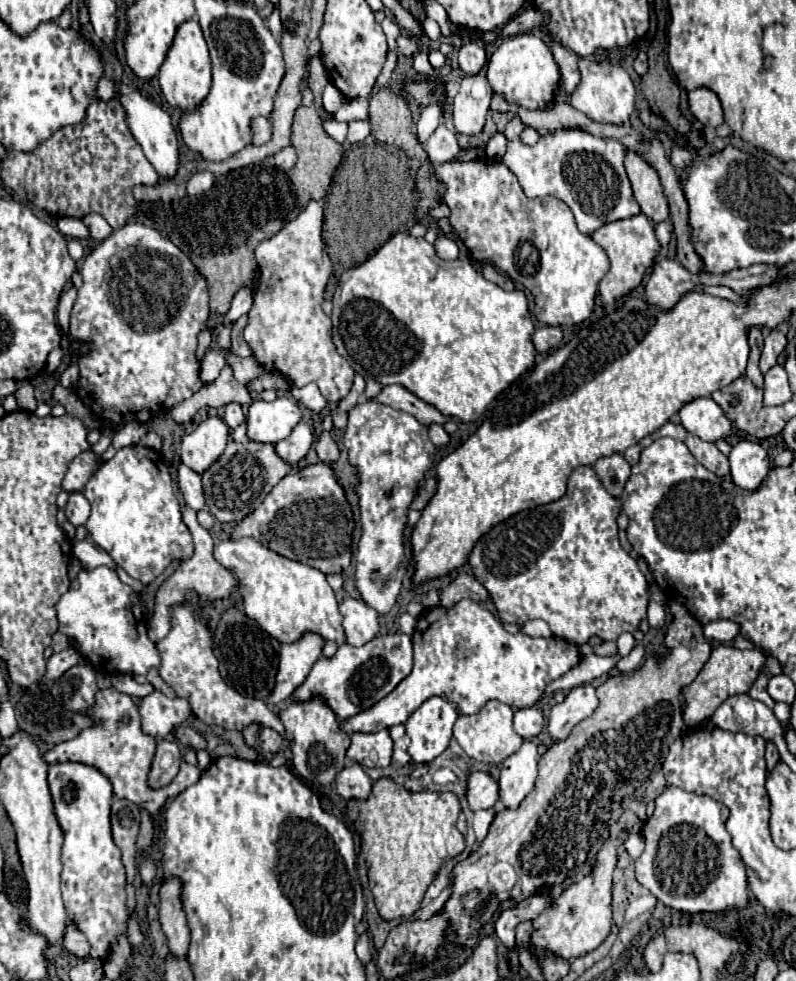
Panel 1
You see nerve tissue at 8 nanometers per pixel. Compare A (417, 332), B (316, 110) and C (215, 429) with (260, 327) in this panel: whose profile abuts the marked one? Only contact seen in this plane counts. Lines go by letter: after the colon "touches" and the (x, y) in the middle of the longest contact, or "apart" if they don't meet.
A: touches (337, 348)
B: touches (310, 201)
C: apart

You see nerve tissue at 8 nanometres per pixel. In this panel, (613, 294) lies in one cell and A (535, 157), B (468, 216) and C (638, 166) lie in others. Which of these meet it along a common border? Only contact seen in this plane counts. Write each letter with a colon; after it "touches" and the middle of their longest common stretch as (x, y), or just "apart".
A: touches (615, 221)
B: touches (607, 257)
C: touches (648, 217)

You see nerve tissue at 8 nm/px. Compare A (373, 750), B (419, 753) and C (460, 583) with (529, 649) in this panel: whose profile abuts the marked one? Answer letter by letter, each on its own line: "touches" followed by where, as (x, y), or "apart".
A: touches (369, 732)
B: touches (431, 697)
C: touches (462, 599)

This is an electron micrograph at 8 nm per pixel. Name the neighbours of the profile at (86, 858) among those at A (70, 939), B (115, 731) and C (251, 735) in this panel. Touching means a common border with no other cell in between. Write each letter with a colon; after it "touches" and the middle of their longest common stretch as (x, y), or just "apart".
A: touches (83, 935)
B: touches (91, 767)
C: apart

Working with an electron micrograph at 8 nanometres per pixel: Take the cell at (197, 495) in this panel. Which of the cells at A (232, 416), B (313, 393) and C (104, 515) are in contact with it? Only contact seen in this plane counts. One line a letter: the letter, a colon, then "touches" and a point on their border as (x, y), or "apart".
A: apart
B: apart
C: touches (177, 489)

